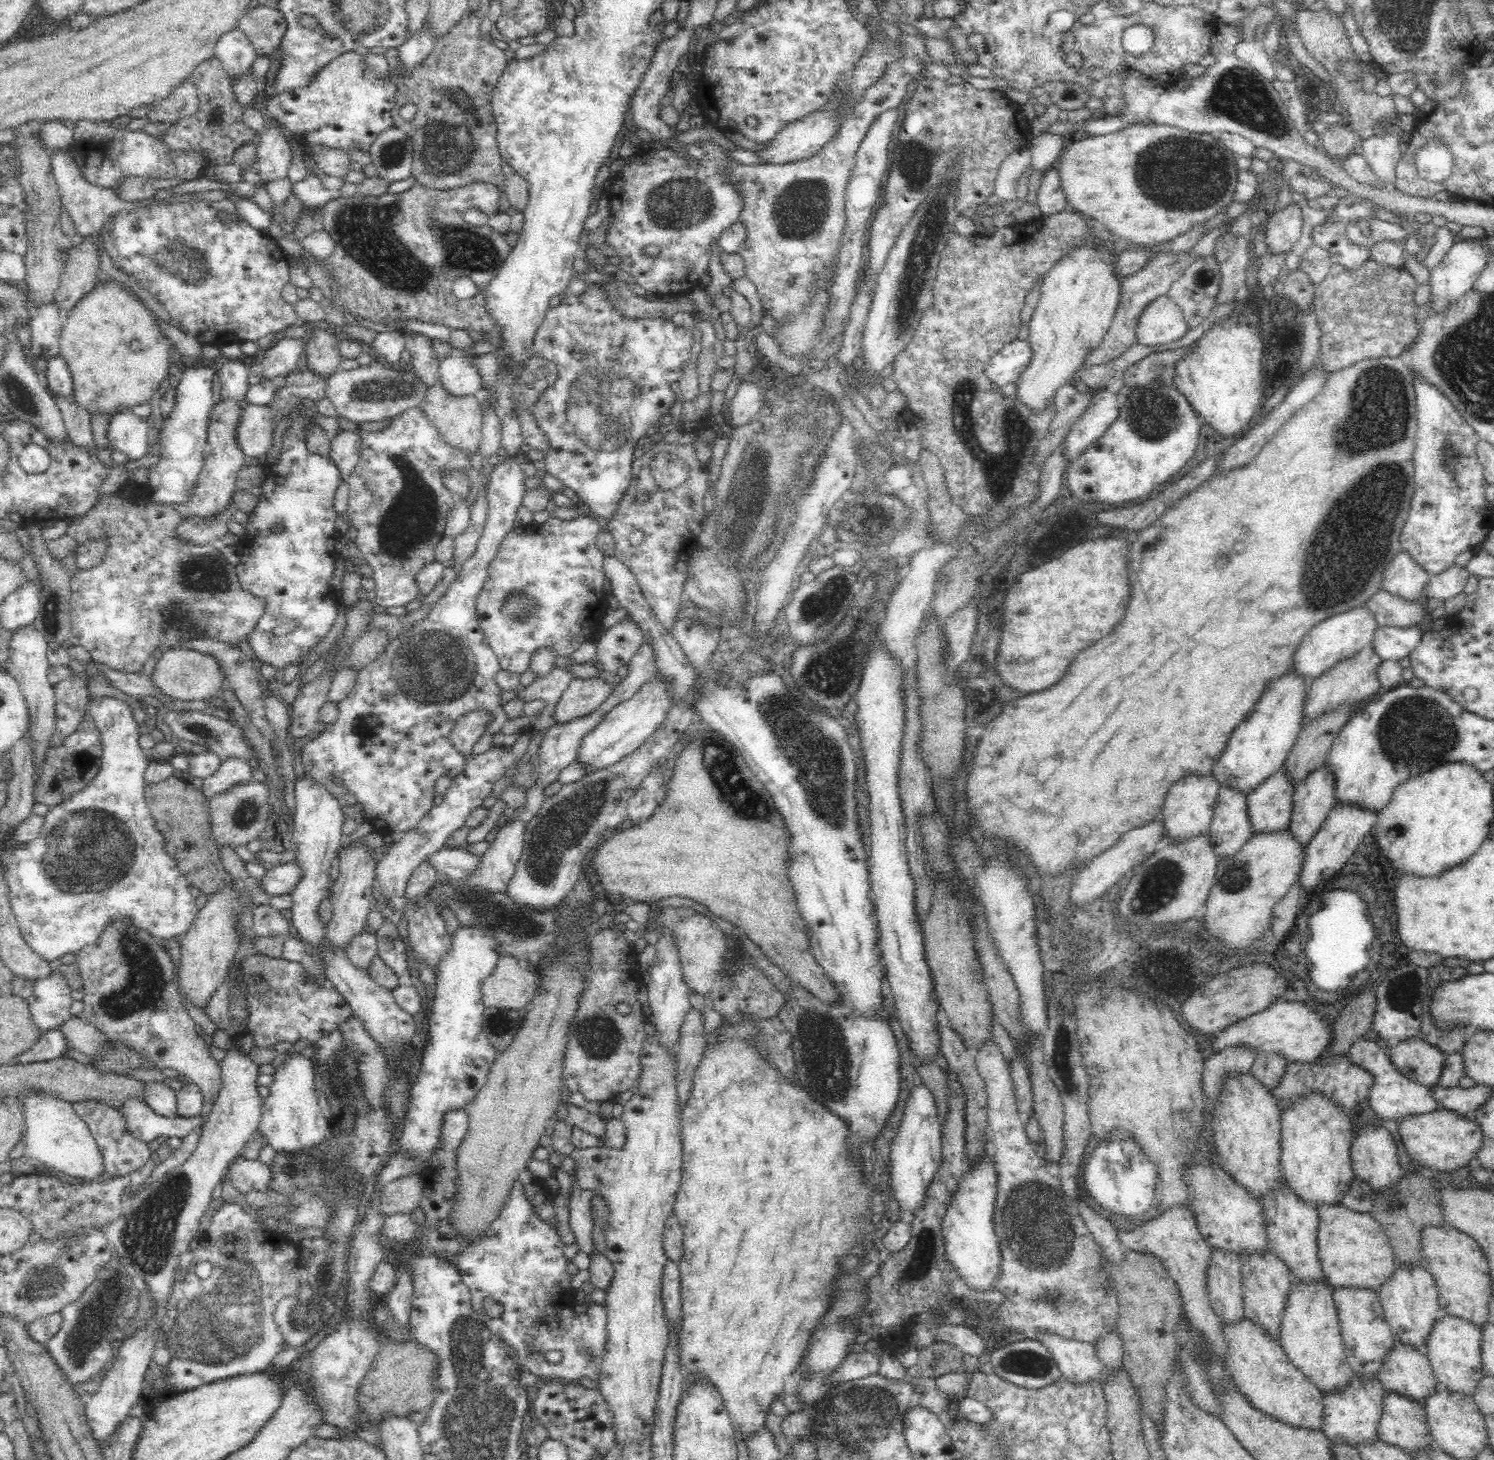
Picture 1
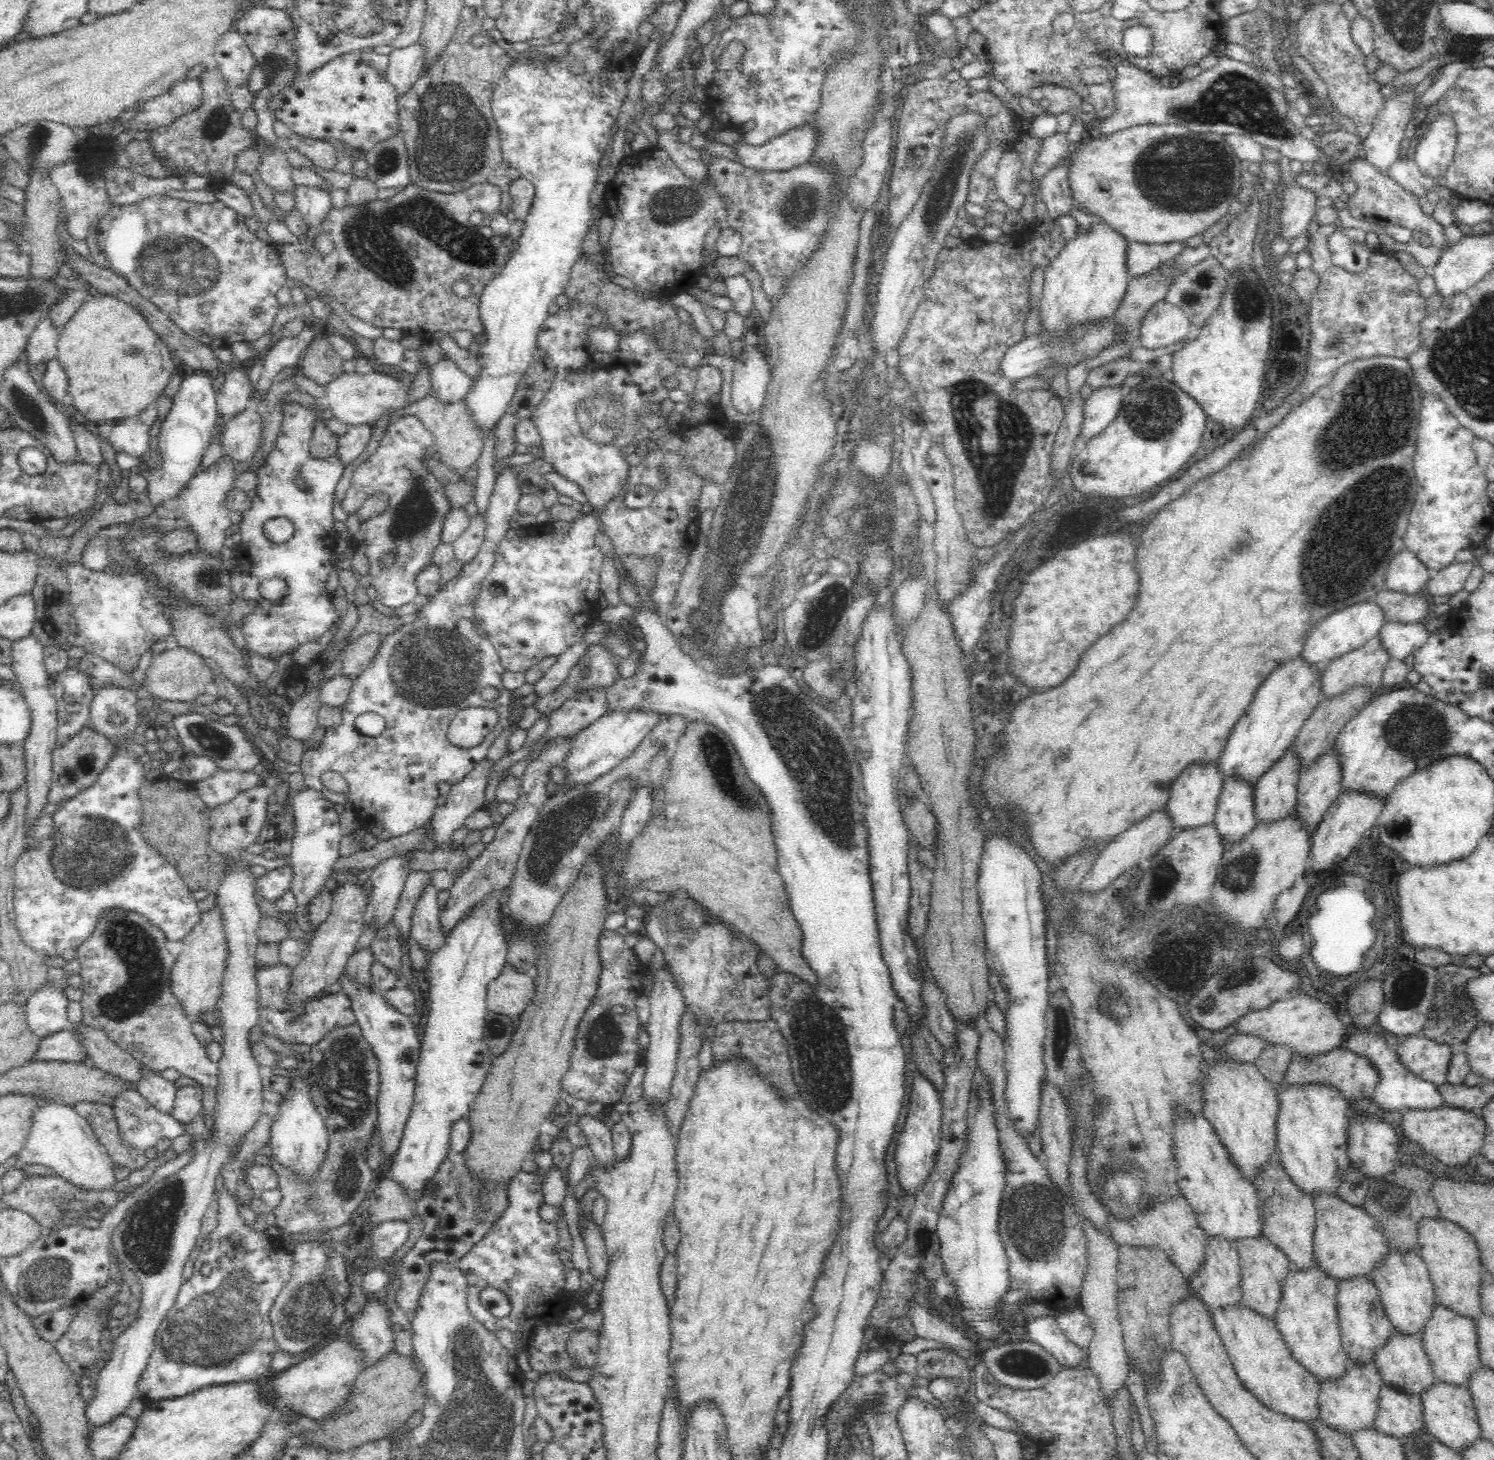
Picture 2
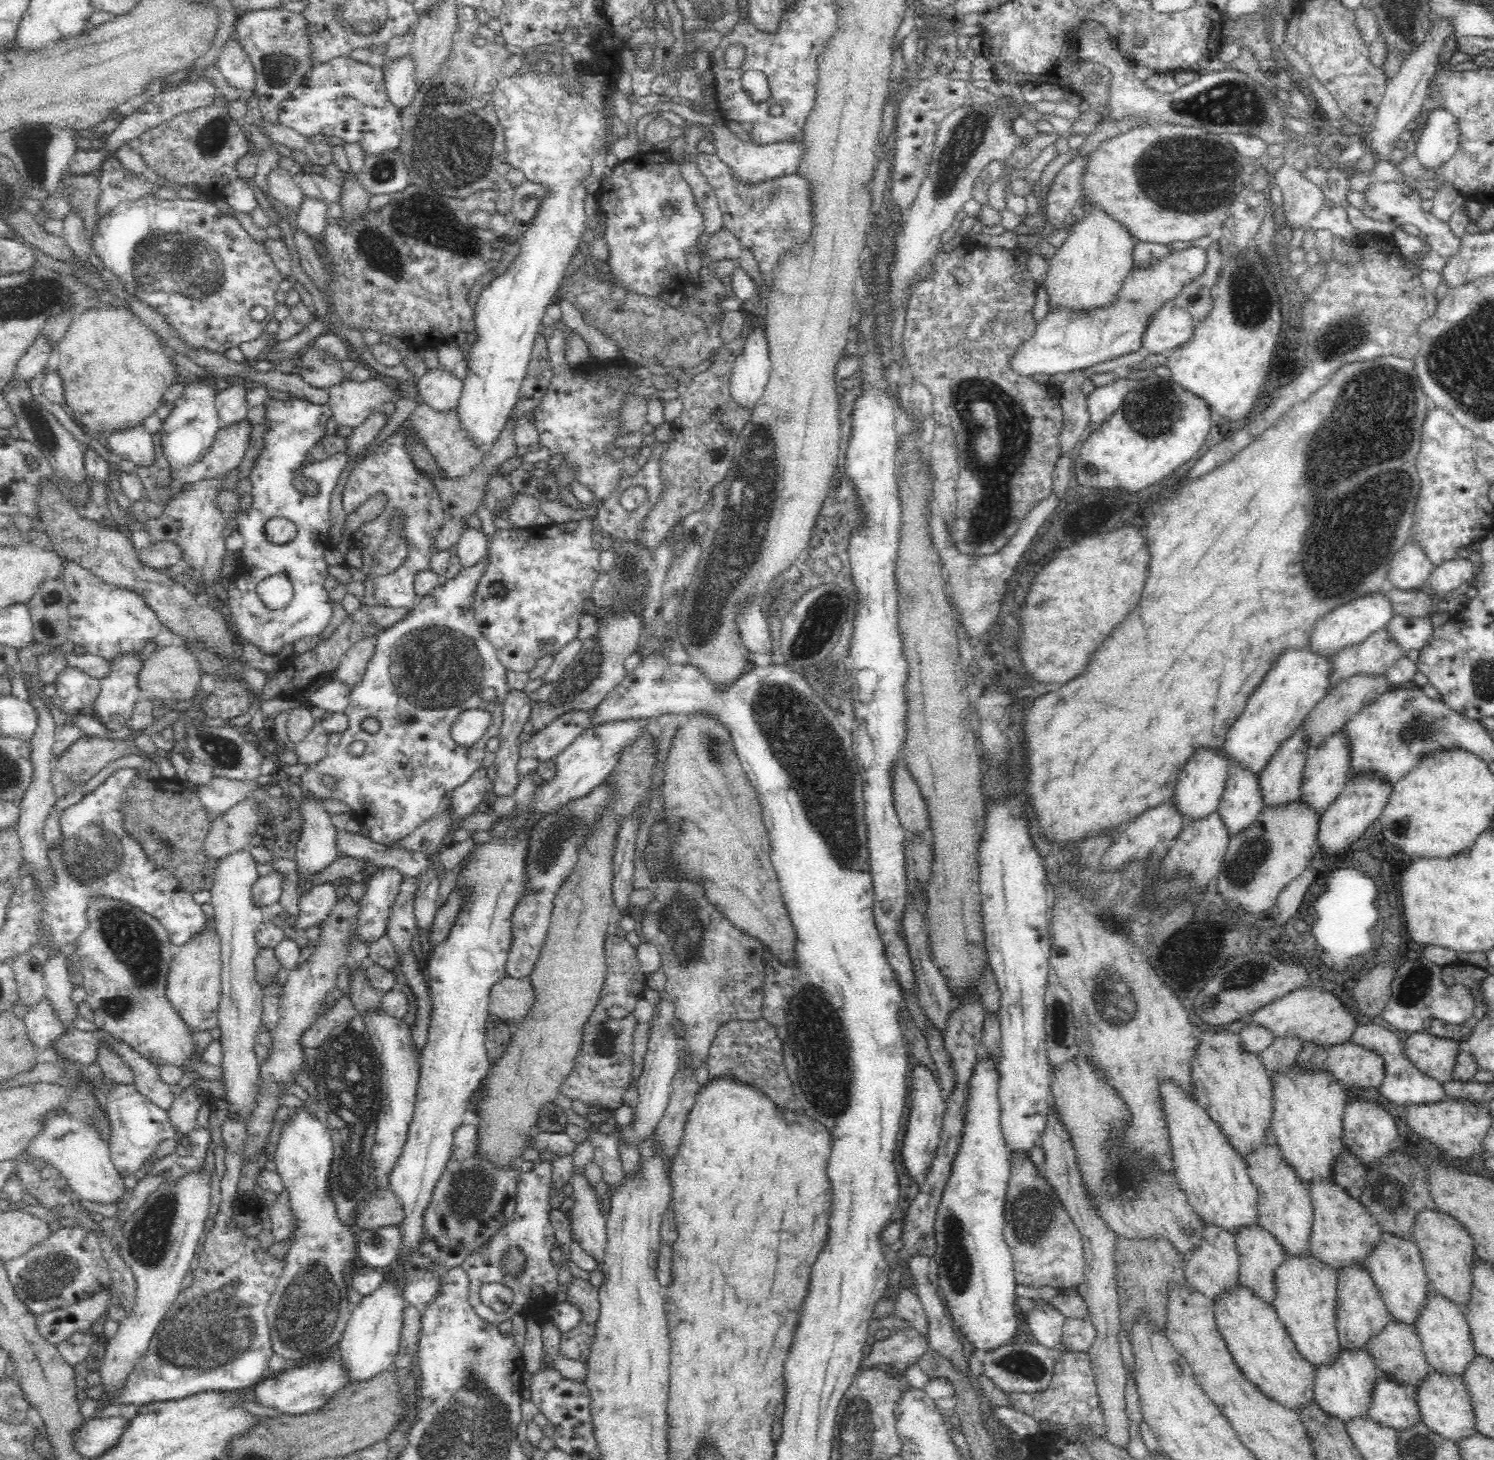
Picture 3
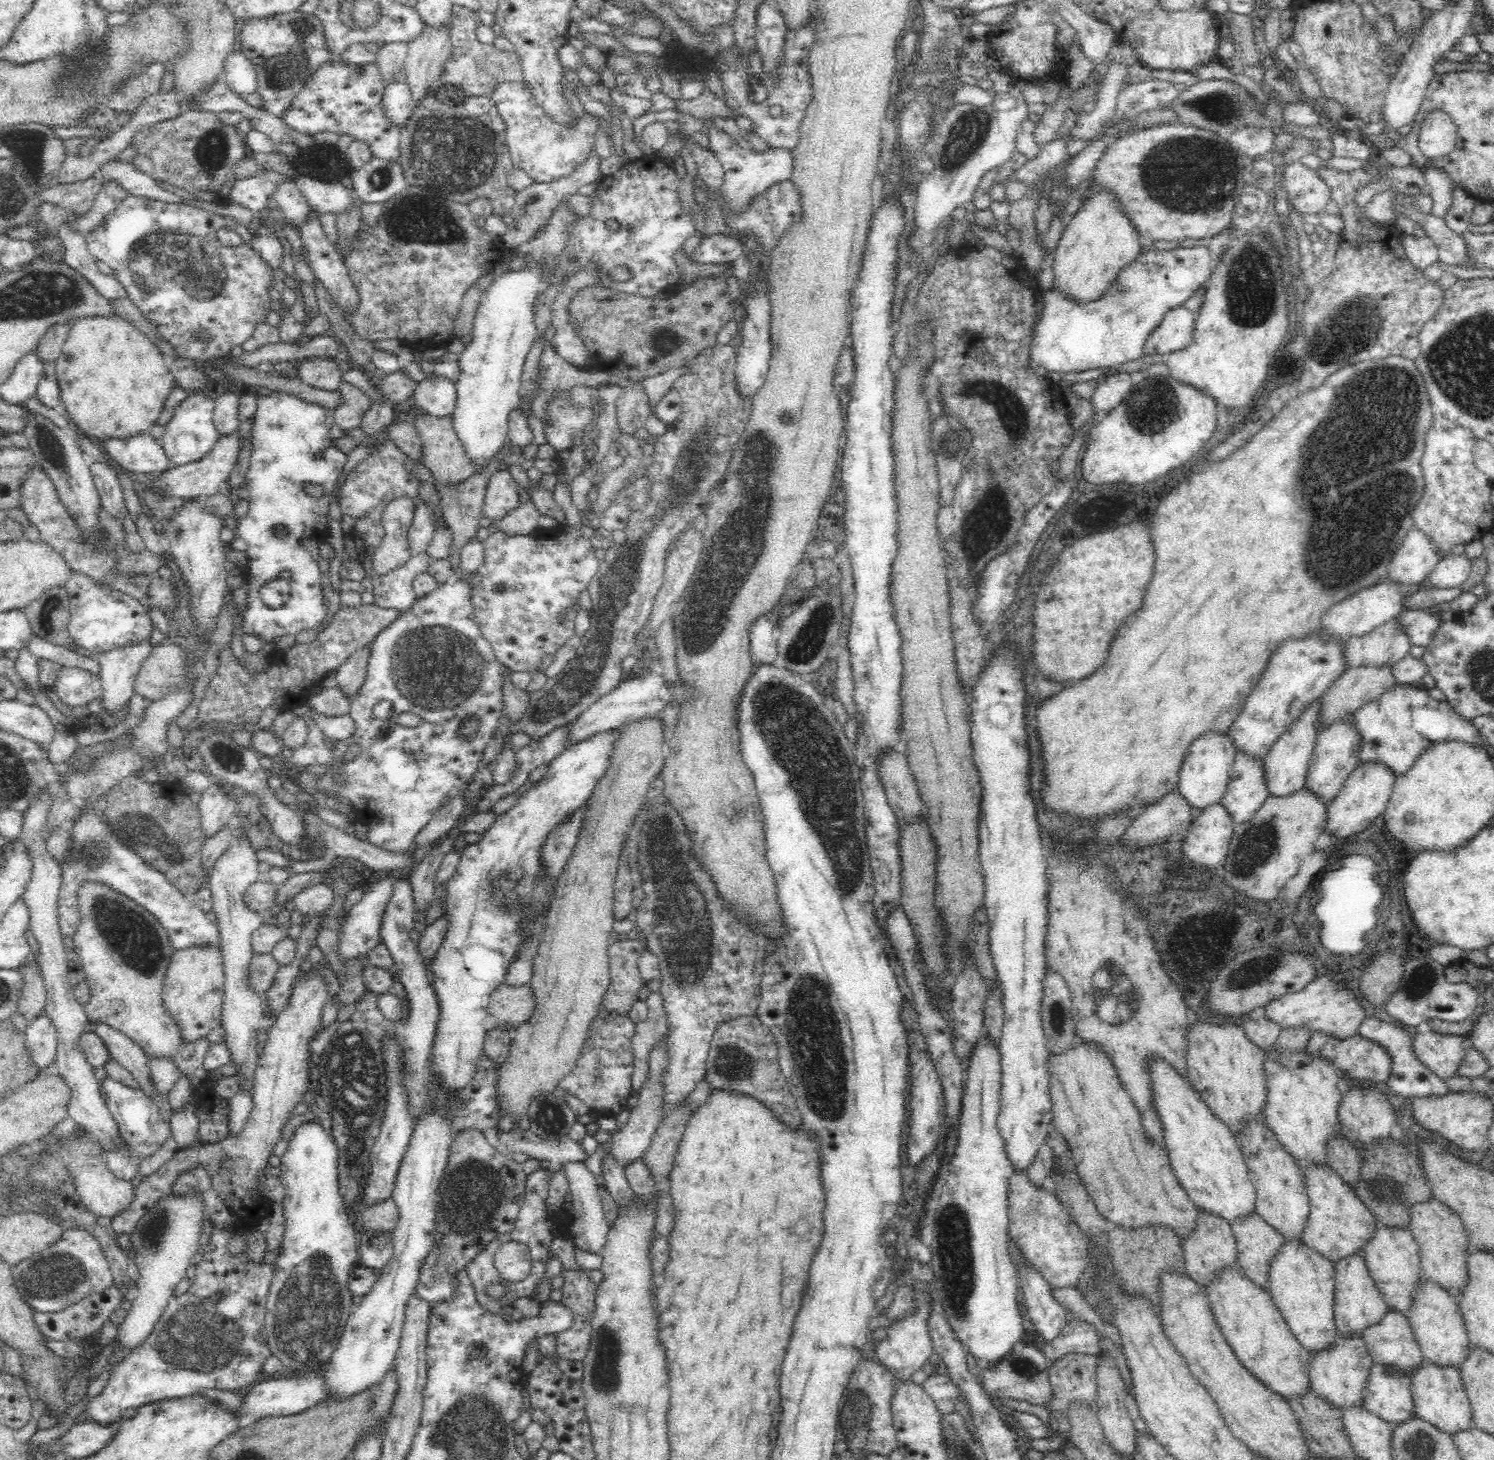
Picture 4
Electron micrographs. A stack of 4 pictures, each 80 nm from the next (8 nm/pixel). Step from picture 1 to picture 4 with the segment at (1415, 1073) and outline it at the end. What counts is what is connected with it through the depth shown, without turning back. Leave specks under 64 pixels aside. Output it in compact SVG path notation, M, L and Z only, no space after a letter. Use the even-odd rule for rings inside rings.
M1434 1031L1414 1033L1415 1052L1419 1060L1445 1080L1456 1075L1465 1060L1464 1038L1468 1034L1442 1034Z

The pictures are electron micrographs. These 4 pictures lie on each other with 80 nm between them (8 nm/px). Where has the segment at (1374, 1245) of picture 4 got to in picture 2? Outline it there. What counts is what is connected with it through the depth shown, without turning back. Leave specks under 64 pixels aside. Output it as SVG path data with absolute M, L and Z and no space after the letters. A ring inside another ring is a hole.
M1391 1244L1388 1245L1390 1245L1390 1250L1386 1252L1386 1256L1384 1256L1383 1260L1376 1261L1374 1263L1374 1266L1371 1268L1371 1279L1374 1281L1374 1284L1376 1285L1380 1298L1382 1299L1382 1304L1384 1305L1384 1310L1386 1311L1386 1315L1390 1317L1390 1322L1392 1323L1394 1330L1402 1332L1402 1334L1414 1333L1414 1335L1420 1335L1420 1329L1422 1328L1422 1325L1426 1322L1427 1316L1430 1314L1431 1308L1433 1307L1433 1304L1436 1302L1436 1296L1433 1293L1433 1284L1431 1283L1431 1278L1429 1277L1429 1272L1427 1271L1426 1263L1422 1260L1418 1248L1412 1247L1409 1249L1402 1249L1402 1247L1400 1247L1398 1249L1391 1248Z

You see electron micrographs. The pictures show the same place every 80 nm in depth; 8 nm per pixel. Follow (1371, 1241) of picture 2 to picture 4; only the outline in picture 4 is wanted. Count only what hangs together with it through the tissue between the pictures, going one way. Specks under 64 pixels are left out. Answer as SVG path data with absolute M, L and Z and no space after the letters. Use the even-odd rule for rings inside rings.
M1308 1159L1302 1162L1300 1167L1309 1208L1300 1239L1304 1244L1318 1249L1332 1262L1338 1260L1338 1257L1361 1252L1362 1245L1378 1223L1374 1213L1357 1196L1353 1186L1328 1163L1316 1163Z

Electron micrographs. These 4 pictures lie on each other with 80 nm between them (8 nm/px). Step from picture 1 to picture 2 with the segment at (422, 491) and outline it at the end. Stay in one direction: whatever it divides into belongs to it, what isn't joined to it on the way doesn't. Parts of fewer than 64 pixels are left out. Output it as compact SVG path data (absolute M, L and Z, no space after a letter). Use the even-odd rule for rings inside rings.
M413 416L396 418L388 425L376 452L354 470L351 484L342 500L341 507L349 516L372 494L387 498L386 511L377 518L362 522L353 536L352 545L354 553L364 554L368 558L368 580L377 592L376 599L388 608L413 603L418 594L415 584L417 575L432 565L434 551L441 543L443 522L450 512L441 484L422 467L424 454L436 457L434 439L430 433ZM388 549L396 551L398 556L392 567L384 569L379 558Z

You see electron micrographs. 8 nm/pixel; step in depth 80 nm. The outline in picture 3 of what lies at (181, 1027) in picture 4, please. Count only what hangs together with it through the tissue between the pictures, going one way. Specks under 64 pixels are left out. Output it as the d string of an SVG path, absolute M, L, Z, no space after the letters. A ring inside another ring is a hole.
M210 918L209 930L194 936L173 956L166 980L166 999L190 1033L219 1026L217 1016L222 995L221 981L221 943L216 934L215 920Z

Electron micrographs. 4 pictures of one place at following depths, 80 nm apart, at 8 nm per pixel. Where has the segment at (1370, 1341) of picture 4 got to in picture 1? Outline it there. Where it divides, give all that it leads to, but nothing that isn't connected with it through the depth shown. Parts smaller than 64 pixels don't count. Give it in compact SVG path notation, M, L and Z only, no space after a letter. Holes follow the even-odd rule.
M1398 1337L1382 1357L1378 1375L1384 1389L1421 1402L1438 1389L1427 1355Z

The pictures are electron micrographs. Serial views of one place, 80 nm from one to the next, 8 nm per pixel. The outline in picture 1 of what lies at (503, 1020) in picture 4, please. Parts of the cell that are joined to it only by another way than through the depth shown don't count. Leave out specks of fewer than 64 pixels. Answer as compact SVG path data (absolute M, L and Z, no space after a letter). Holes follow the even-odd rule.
M512 956L503 957L498 962L496 971L482 984L483 1003L486 1007L498 1008L498 1010L522 1010L527 1007L536 995L537 974L529 971L527 967Z

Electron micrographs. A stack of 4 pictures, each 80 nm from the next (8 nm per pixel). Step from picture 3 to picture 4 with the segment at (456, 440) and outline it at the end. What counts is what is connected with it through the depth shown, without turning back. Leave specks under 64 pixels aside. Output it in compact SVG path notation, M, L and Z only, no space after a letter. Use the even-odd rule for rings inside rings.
M420 413L416 414L412 422L422 442L420 465L430 471L430 475L432 475L432 479L436 481L436 484L444 488L458 487L459 484L464 483L475 474L472 463L464 455L462 443L458 441L458 437L454 433L451 416L436 418Z

